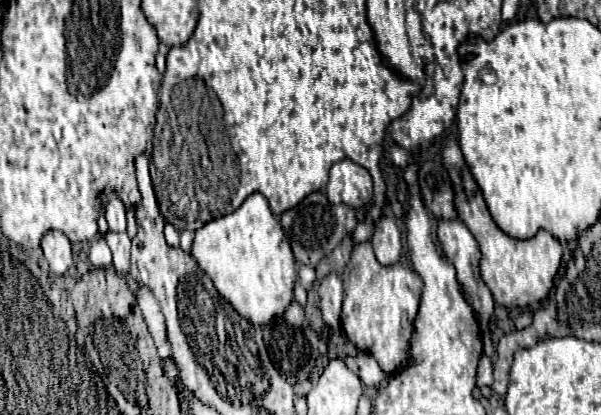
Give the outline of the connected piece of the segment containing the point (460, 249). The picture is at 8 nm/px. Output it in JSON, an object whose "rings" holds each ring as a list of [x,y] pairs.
{"rings":[[[442,220],[438,224],[436,236],[438,236],[438,244],[440,244],[442,252],[454,264],[454,268],[458,272],[458,282],[462,284],[462,290],[466,292],[466,296],[470,296],[470,302],[474,304],[474,310],[478,312],[480,324],[486,324],[490,320],[490,316],[494,314],[494,298],[492,298],[486,282],[480,276],[480,246],[478,246],[476,238],[460,220]]]}

